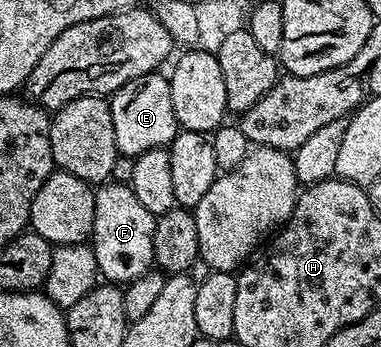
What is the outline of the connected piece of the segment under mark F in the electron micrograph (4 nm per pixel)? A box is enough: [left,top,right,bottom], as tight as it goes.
[90,183,157,287]

